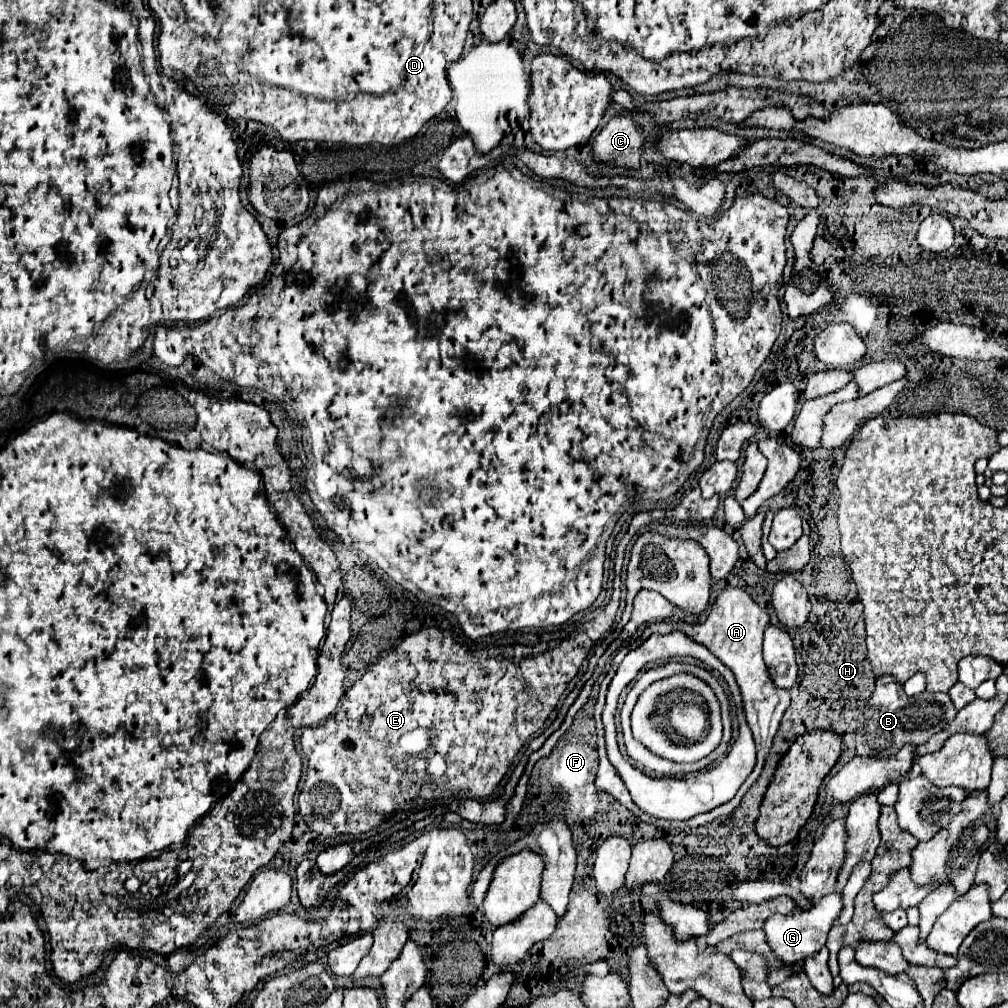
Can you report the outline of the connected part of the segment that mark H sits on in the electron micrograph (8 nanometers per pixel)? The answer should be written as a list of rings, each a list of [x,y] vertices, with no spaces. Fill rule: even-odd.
[[[840,574],[842,586],[840,592],[836,588],[830,594],[814,594],[812,592],[812,612],[806,624],[798,626],[798,630],[788,630],[796,648],[798,662],[798,678],[790,688],[792,702],[786,710],[786,716],[780,722],[780,730],[774,738],[774,746],[768,754],[766,766],[778,766],[780,758],[788,752],[792,742],[804,734],[806,730],[826,728],[838,730],[842,736],[844,748],[836,762],[836,766],[844,766],[854,754],[856,746],[856,722],[858,714],[864,710],[870,694],[874,692],[874,672],[866,658],[866,632],[862,618],[862,604],[858,602],[858,592],[850,574]]]

